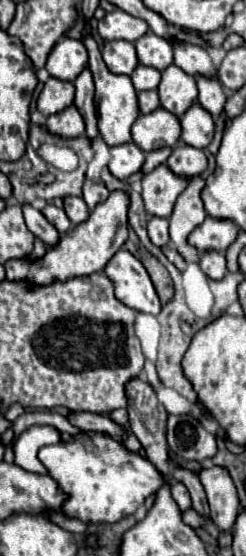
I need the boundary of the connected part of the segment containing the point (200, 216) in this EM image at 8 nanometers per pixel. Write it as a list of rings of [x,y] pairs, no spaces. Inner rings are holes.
[[[191,177],[187,189],[179,195],[173,215],[169,217],[169,233],[171,241],[177,245],[177,251],[187,259],[187,261],[197,261],[197,251],[187,243],[187,235],[205,221],[207,213],[203,209],[201,201],[201,191],[205,187],[203,177]]]

